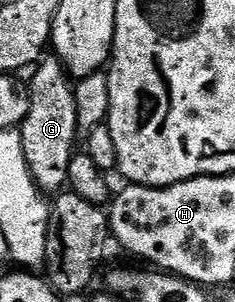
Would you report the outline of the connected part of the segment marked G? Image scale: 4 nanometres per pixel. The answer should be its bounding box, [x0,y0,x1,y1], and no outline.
[20,55,80,193]

